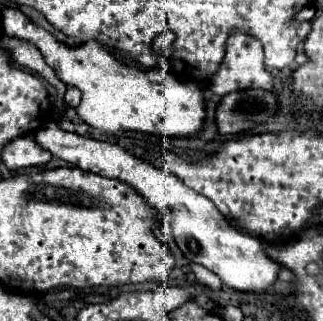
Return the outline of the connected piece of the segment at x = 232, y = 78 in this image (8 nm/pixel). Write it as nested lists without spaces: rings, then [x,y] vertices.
[[[240,29],[230,31],[226,41],[226,55],[220,63],[220,71],[210,79],[210,89],[224,97],[230,91],[246,87],[272,89],[272,75],[264,67],[262,45]]]

